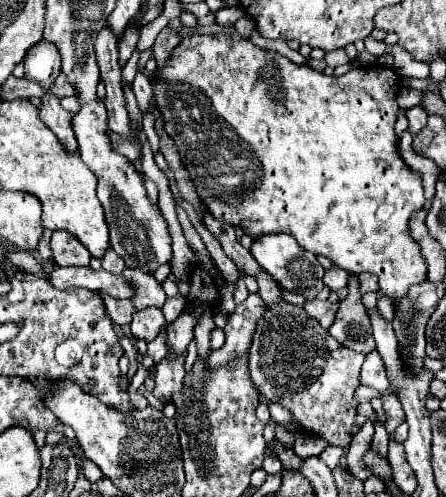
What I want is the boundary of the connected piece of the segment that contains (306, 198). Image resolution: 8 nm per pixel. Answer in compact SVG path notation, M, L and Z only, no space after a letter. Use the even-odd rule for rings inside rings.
M231 33L231 35L189 35L185 37L165 61L163 69L157 69L153 75L153 91L155 103L163 115L163 127L171 135L181 161L201 197L205 201L209 213L217 219L223 219L229 225L239 225L249 237L259 237L265 233L279 233L285 231L293 235L301 249L311 251L315 255L323 255L333 261L333 265L345 269L347 273L369 271L379 277L379 287L385 295L393 301L403 297L407 289L415 283L427 279L427 267L419 245L409 235L409 217L413 211L421 209L425 203L421 175L411 171L405 161L397 153L397 135L395 135L395 121L397 121L397 91L399 91L399 77L395 69L373 65L373 67L357 67L341 77L329 77L321 71L311 69L309 65L295 65L287 57L279 55L277 51L265 51L253 45L249 39Z

